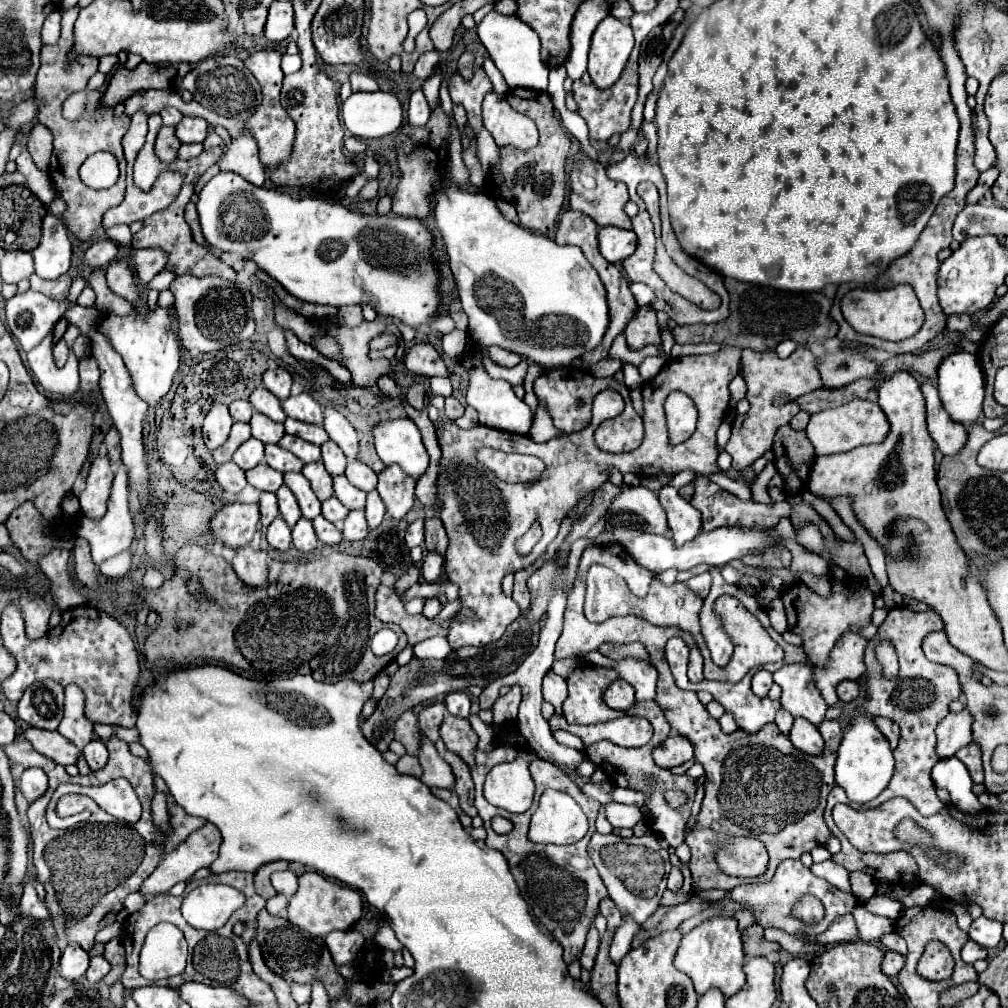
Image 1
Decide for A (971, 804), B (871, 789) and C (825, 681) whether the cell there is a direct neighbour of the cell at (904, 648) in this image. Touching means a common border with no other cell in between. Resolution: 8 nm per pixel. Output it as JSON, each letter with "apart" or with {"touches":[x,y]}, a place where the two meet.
{"A":{"touches":[930,774]},"B":{"touches":[893,771]},"C":{"touches":[863,659]}}

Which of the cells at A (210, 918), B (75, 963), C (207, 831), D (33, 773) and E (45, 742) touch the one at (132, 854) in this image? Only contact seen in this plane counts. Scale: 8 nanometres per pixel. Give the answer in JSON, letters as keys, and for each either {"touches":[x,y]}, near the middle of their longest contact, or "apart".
{"A":"apart","B":{"touches":[79,946]},"C":{"touches":[152,872]},"D":{"touches":[45,774]},"E":{"touches":[40,752]}}

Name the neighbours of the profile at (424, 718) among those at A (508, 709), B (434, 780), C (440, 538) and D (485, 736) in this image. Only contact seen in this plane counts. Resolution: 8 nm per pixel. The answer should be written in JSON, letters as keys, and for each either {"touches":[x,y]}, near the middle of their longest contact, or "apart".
{"A":"apart","B":{"touches":[429,739]},"C":"apart","D":"apart"}

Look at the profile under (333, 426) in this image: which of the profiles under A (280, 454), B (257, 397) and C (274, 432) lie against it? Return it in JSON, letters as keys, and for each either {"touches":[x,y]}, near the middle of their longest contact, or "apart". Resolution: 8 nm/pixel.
{"A":"apart","B":"apart","C":"apart"}

